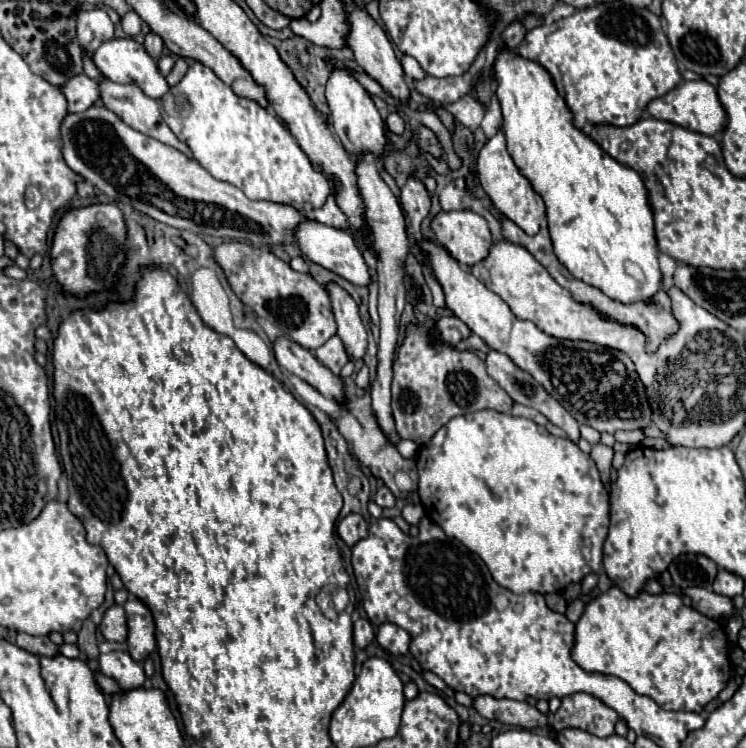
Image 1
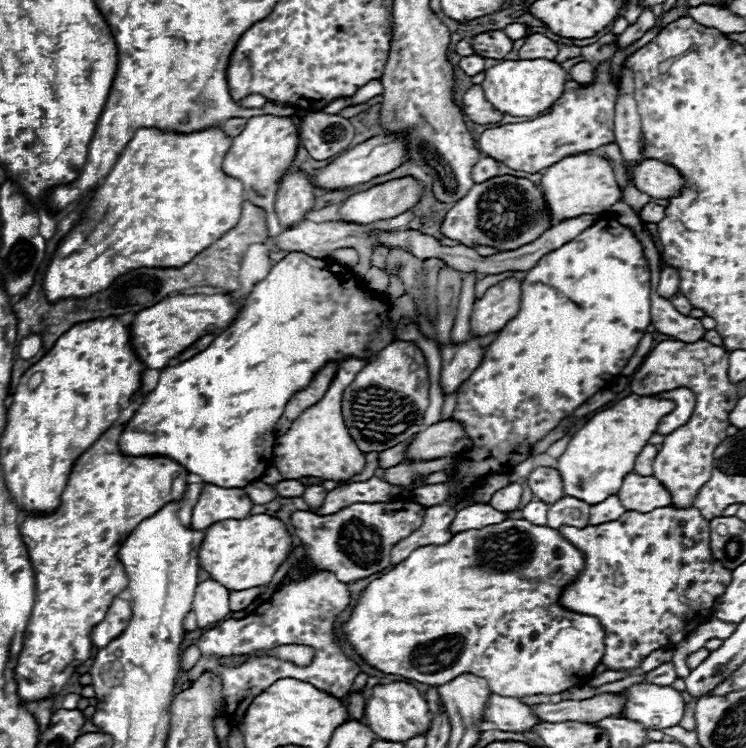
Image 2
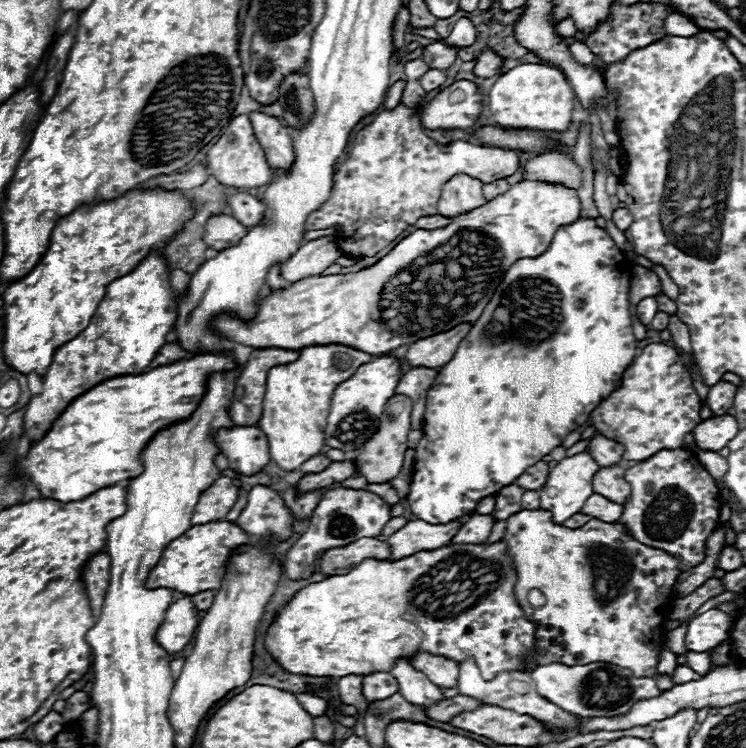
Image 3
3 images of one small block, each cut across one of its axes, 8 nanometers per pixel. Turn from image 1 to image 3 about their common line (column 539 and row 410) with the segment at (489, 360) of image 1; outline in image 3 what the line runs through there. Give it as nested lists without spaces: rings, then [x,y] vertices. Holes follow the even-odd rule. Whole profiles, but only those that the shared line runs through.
[[[392,396],[386,404],[382,414],[376,418],[376,432],[372,438],[360,448],[360,452],[352,458],[356,466],[356,476],[362,476],[368,480],[368,484],[386,484],[394,480],[402,468],[404,452],[408,450],[406,438],[410,428],[410,412],[412,412],[412,400],[406,396]]]

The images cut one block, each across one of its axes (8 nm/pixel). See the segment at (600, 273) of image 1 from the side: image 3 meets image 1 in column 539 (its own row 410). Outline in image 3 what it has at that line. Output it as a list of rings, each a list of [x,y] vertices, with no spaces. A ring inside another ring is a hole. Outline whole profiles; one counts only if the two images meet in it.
[[[198,354],[188,360],[180,360],[168,366],[160,366],[148,374],[138,376],[122,376],[106,380],[82,396],[74,398],[66,410],[60,414],[60,418],[52,424],[52,428],[46,432],[46,436],[38,442],[34,442],[28,448],[26,458],[18,458],[16,472],[20,478],[30,478],[32,484],[38,488],[42,498],[52,498],[60,502],[72,502],[76,498],[86,498],[88,494],[94,494],[96,490],[104,486],[114,486],[122,480],[128,480],[132,476],[138,476],[142,472],[140,452],[148,444],[148,440],[162,428],[188,418],[198,402],[202,400],[206,392],[206,378],[210,372],[220,372],[226,368],[234,368],[238,362],[234,356],[220,354]]]

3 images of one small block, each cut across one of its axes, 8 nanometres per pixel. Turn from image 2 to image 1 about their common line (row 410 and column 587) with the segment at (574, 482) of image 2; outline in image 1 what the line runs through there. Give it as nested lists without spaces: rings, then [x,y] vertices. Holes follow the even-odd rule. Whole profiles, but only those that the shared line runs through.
[[[610,586],[606,592],[586,602],[582,616],[574,624],[572,660],[588,672],[620,676],[620,680],[628,682],[634,692],[652,698],[664,710],[700,712],[718,696],[730,678],[724,622],[712,620],[692,606],[686,606],[678,594],[648,594],[646,590],[640,590],[636,596],[628,596],[618,586]]]

